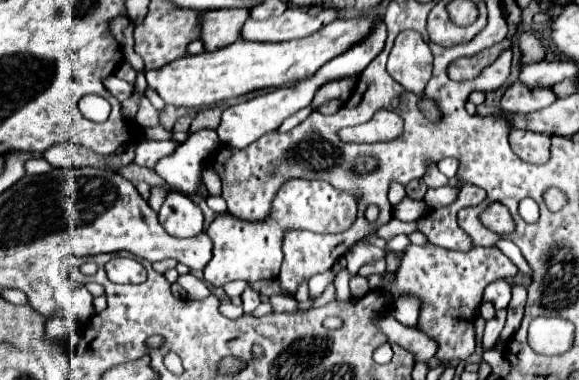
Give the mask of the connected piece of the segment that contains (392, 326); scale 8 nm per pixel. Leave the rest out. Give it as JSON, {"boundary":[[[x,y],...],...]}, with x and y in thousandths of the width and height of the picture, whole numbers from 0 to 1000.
{"boundary":[[[661,824],[655,834],[658,850],[651,855],[672,892],[672,903],[686,903],[693,908],[696,918],[703,918],[706,929],[713,929],[717,950],[727,950],[727,955],[737,955],[748,934],[751,934],[751,918],[755,908],[744,903],[744,892],[737,882],[731,882],[727,871],[720,866],[706,866],[706,861],[696,861],[689,845],[682,845],[672,824]]]}

